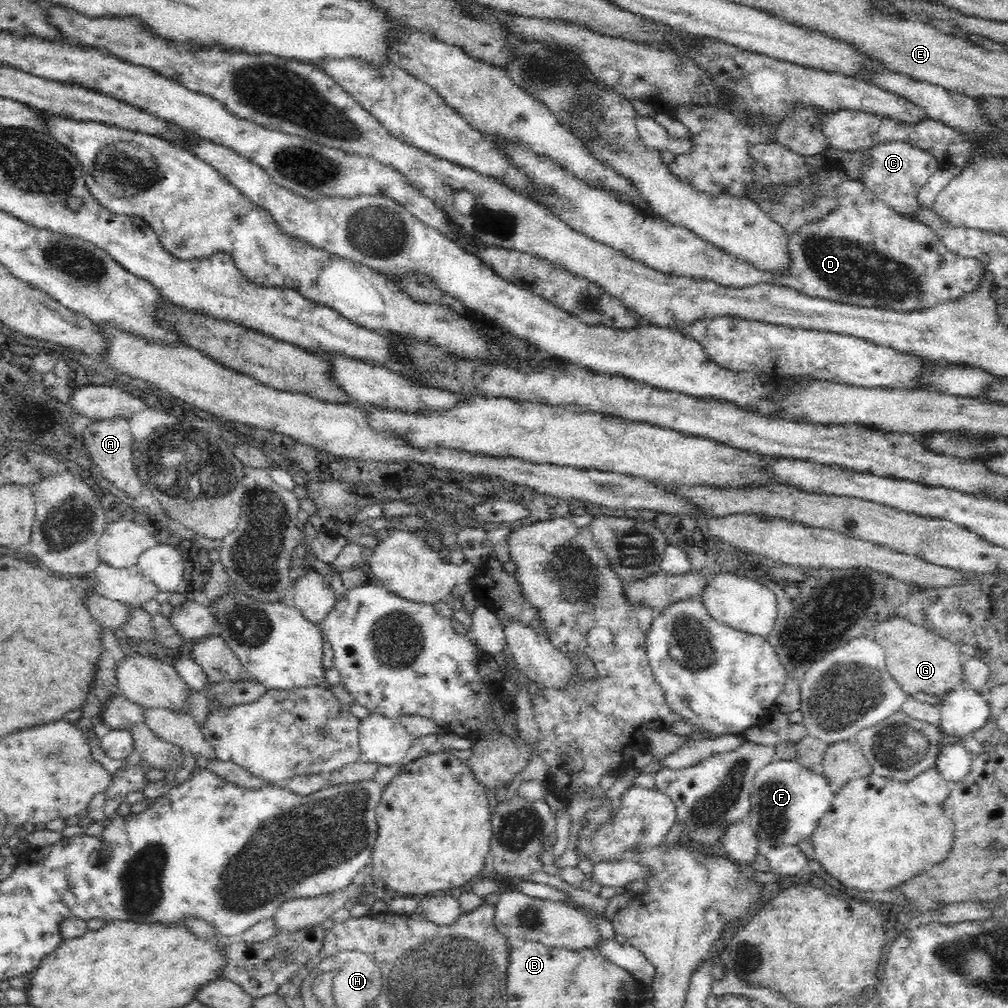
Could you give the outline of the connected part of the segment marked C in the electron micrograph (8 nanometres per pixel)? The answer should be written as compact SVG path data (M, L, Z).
M902 141L882 143L873 149L868 149L867 152L871 154L873 163L864 174L866 177L863 180L864 186L874 192L882 202L896 211L898 215L906 219L918 220L920 214L917 212L921 207L921 204L918 203L918 192L940 168L936 157L928 151Z

